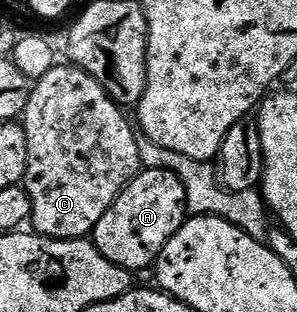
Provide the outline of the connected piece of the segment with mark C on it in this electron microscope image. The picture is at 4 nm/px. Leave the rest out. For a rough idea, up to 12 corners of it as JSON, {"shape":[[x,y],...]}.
{"shape":[[57,64],[20,118],[40,236],[91,235],[142,170],[90,74]]}

